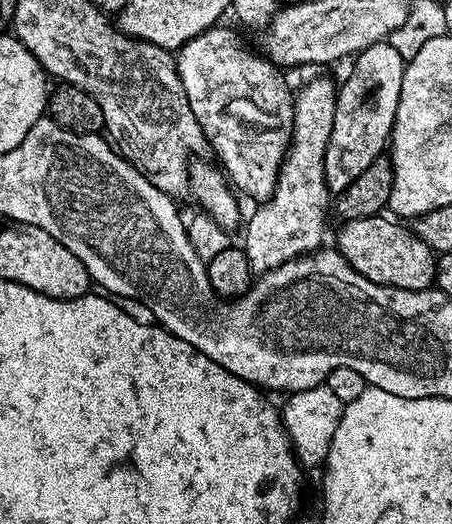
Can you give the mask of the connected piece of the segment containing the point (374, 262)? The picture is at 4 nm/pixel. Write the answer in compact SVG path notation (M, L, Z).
M386 214L347 220L338 232L336 251L350 263L352 270L372 282L389 288L425 292L436 280L436 254L428 242L414 233L413 227L406 225L405 228L402 224L405 223L395 222Z

